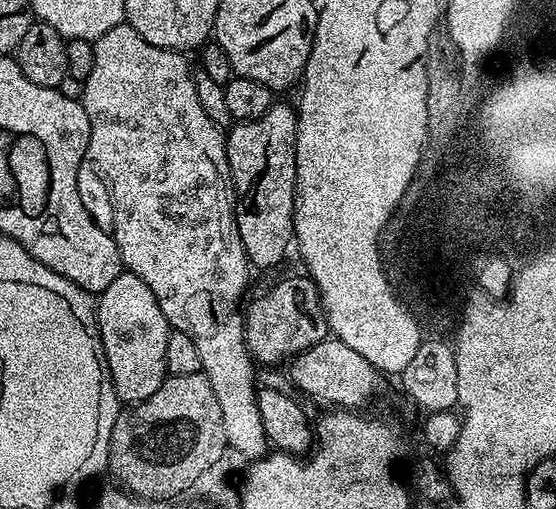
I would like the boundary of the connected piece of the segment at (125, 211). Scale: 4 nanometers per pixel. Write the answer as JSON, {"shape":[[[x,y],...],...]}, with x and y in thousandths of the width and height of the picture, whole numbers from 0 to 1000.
{"shape":[[[228,43],[212,47],[198,65],[191,65],[182,77],[165,84],[169,96],[169,128],[162,134],[162,143],[149,157],[151,183],[147,200],[155,214],[155,230],[162,238],[162,277],[158,279],[158,305],[176,326],[187,334],[187,344],[194,350],[194,367],[201,373],[201,446],[198,460],[207,470],[216,491],[216,515],[232,532],[239,532],[263,560],[270,560],[270,576],[284,583],[284,599],[299,623],[304,644],[335,654],[349,678],[356,678],[356,701],[363,701],[363,733],[378,749],[378,764],[385,764],[385,780],[392,780],[392,804],[399,804],[399,843],[406,843],[406,866],[415,884],[424,884],[439,900],[439,906],[451,906],[468,900],[484,884],[486,872],[478,851],[471,843],[471,811],[464,811],[464,788],[460,770],[464,766],[462,723],[457,707],[446,695],[444,680],[439,672],[439,619],[433,617],[432,585],[439,580],[439,570],[446,564],[446,532],[450,519],[446,501],[439,495],[435,466],[428,466],[424,448],[424,385],[417,363],[417,340],[410,332],[410,310],[403,277],[405,259],[394,248],[381,242],[378,230],[371,226],[369,214],[356,198],[356,185],[347,155],[347,134],[338,134],[338,124],[329,106],[322,100],[291,96],[284,88],[270,88]]]}

